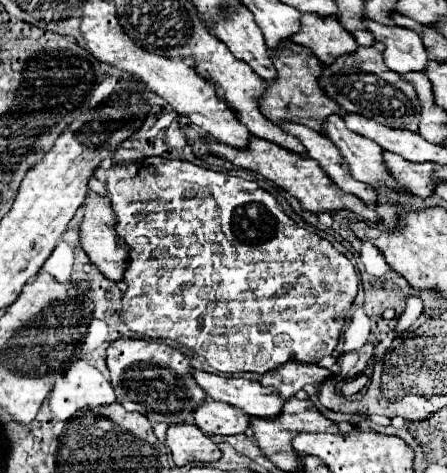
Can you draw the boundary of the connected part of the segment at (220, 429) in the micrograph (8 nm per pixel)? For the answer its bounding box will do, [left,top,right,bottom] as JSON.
[193,400,249,434]

